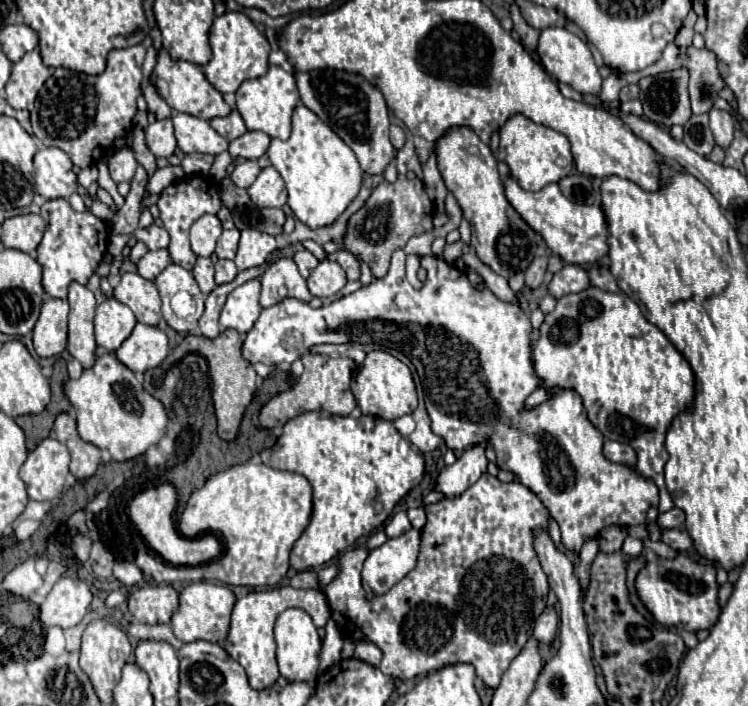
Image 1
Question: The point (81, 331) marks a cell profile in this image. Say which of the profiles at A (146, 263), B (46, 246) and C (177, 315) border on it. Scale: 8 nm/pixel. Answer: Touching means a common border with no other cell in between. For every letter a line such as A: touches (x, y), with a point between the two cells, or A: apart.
A: apart
B: touches (71, 284)
C: apart

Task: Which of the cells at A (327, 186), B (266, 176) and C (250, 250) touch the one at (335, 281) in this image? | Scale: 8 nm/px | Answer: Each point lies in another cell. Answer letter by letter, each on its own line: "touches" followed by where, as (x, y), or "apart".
A: apart
B: apart
C: apart

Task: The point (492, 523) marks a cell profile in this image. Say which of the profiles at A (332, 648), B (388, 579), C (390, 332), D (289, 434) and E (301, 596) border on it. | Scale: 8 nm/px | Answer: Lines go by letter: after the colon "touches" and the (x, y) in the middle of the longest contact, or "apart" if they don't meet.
A: touches (338, 628)
B: touches (398, 581)
C: touches (535, 495)
D: touches (345, 550)
E: touches (327, 602)

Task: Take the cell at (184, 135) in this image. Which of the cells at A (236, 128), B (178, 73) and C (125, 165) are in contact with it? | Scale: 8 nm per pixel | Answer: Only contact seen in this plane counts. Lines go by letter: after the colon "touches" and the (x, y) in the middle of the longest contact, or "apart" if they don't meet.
A: touches (217, 131)
B: touches (191, 115)
C: apart

